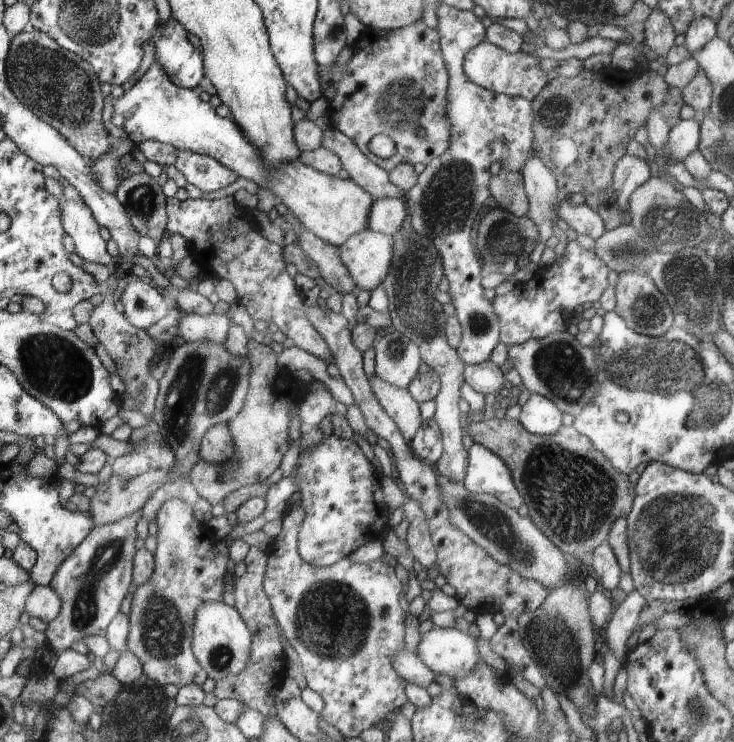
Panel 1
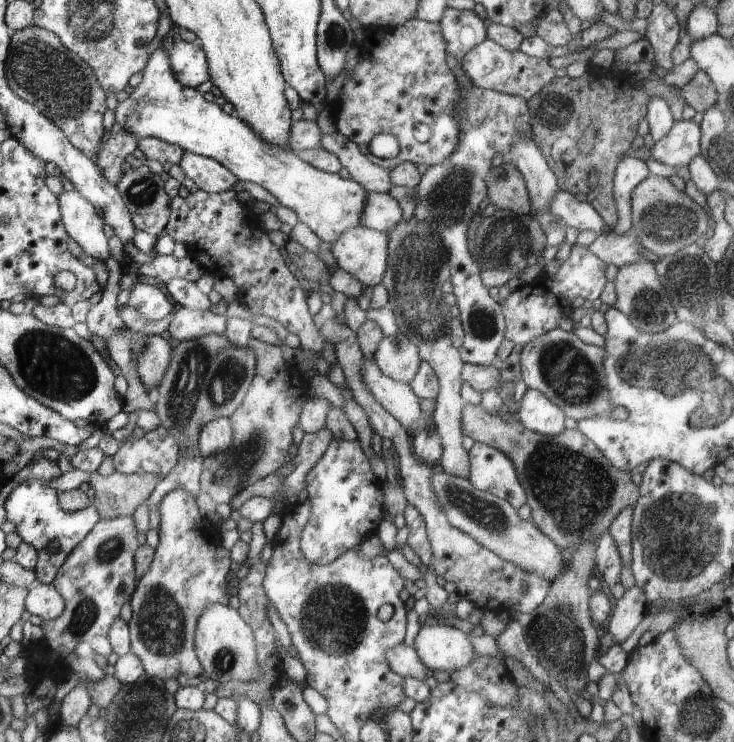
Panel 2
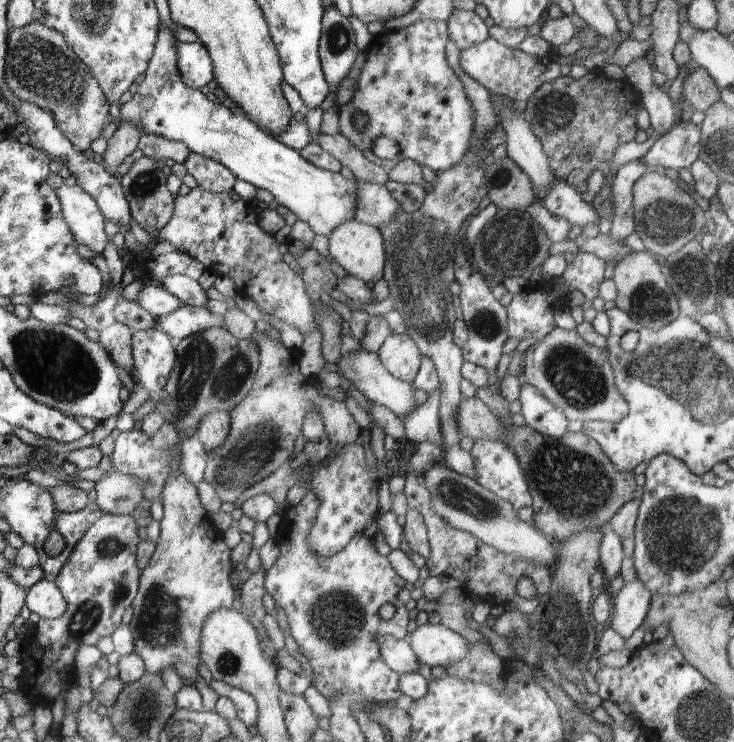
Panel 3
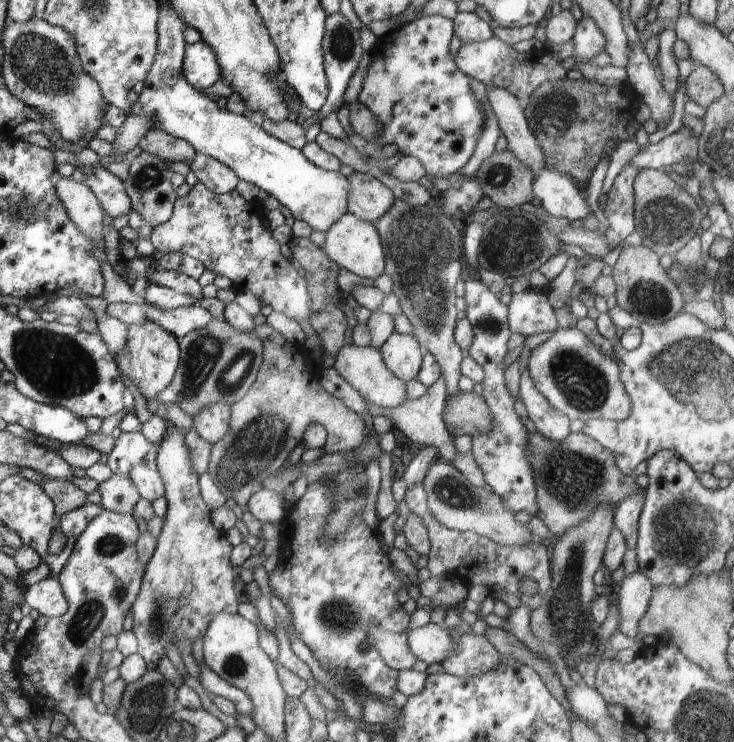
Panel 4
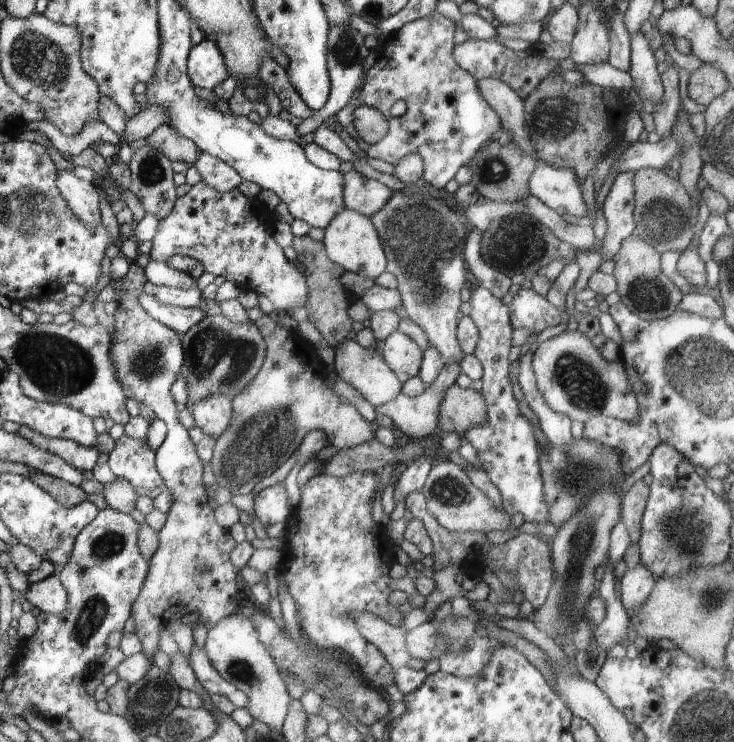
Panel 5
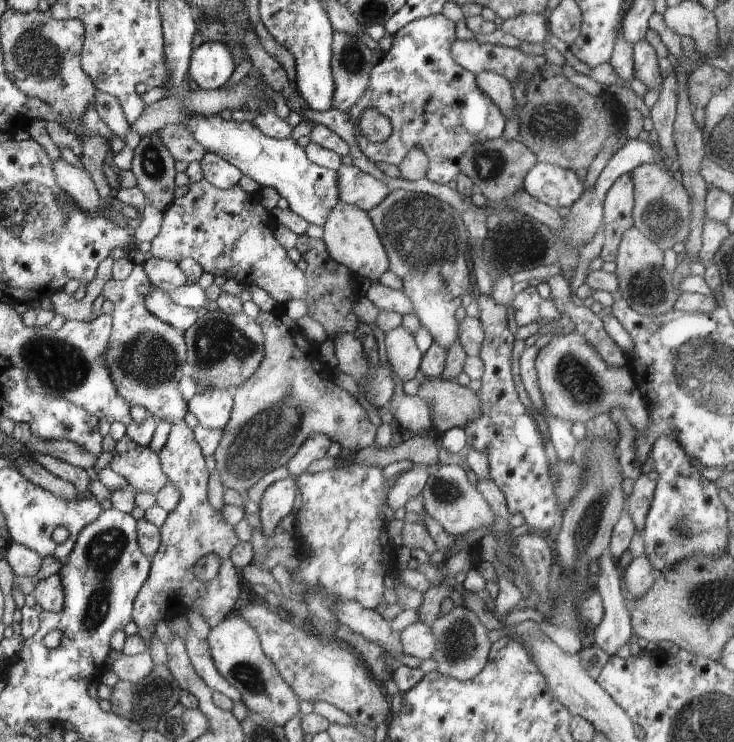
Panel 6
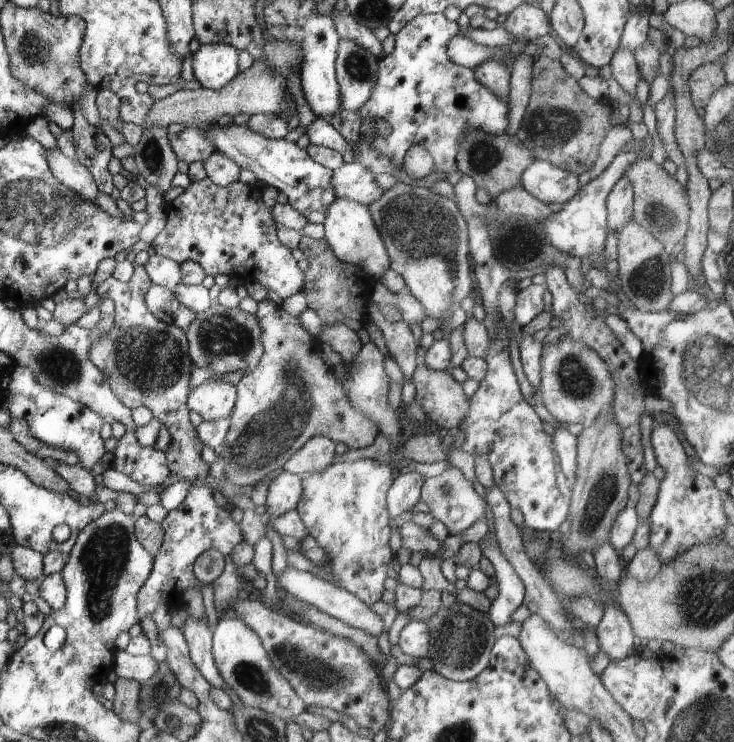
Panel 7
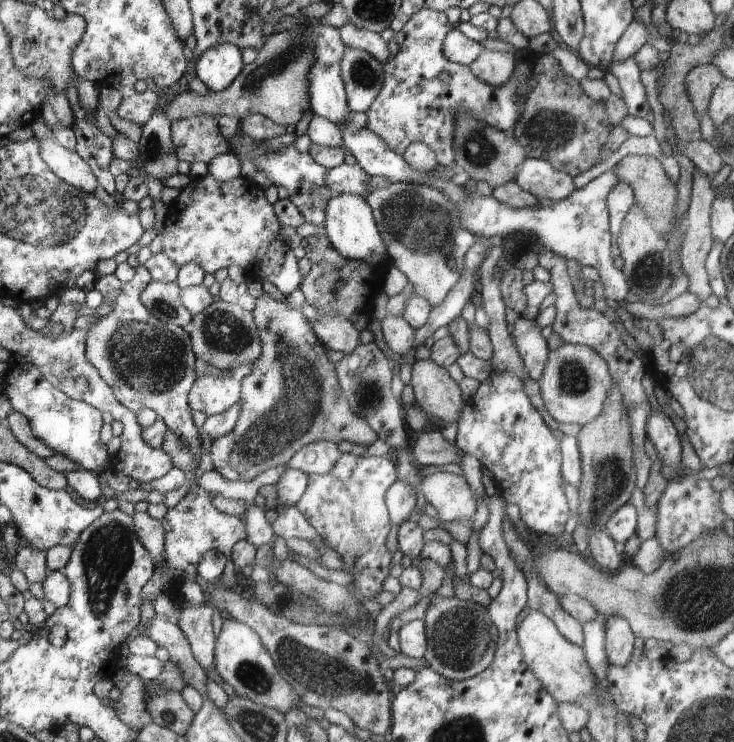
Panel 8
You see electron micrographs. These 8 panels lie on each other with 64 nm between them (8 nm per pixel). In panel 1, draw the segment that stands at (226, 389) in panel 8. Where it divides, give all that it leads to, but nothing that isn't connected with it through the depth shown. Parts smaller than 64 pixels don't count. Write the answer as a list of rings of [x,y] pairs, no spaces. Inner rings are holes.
[[[228,424],[210,426],[201,439],[199,459],[208,463],[226,463],[234,455],[235,445]]]

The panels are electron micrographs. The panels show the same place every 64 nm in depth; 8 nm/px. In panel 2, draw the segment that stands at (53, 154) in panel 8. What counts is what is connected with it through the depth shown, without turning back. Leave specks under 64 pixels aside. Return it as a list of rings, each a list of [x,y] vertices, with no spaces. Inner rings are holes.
[[[75,189],[60,195],[61,216],[66,232],[73,238],[86,256],[106,261],[110,256],[109,239],[103,232],[105,223],[97,209]]]

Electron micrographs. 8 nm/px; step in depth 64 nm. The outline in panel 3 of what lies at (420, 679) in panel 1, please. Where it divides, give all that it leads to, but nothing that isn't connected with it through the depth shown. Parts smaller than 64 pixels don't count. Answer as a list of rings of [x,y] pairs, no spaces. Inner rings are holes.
[[[391,635],[380,637],[377,640],[384,662],[399,676],[403,673],[416,673],[421,665],[412,651],[408,638],[393,638]]]

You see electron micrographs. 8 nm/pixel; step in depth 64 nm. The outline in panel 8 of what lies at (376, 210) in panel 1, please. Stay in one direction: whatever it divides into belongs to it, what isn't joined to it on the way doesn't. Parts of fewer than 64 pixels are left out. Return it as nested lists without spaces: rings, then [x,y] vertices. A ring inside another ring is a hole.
[[[342,163],[340,166],[329,169],[327,184],[333,190],[334,195],[358,194],[362,198],[368,198],[372,192],[370,176],[358,166],[358,164]]]

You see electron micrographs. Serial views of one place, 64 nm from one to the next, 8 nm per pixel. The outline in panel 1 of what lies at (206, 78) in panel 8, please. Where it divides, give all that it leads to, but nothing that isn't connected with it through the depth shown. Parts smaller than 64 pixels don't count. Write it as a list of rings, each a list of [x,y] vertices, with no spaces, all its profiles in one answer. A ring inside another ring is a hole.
[[[171,16],[164,28],[159,26],[152,42],[156,47],[155,59],[165,68],[174,84],[182,89],[193,89],[204,78],[205,58],[188,42],[186,32]]]

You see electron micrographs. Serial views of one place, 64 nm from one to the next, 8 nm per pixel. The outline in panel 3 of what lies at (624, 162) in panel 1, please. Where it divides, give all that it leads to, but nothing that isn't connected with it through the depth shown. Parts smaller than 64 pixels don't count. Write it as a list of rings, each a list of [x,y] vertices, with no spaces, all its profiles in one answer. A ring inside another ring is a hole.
[[[636,160],[621,166],[614,176],[614,220],[611,221],[612,229],[608,235],[616,241],[635,238],[633,187],[646,172],[648,168]]]

